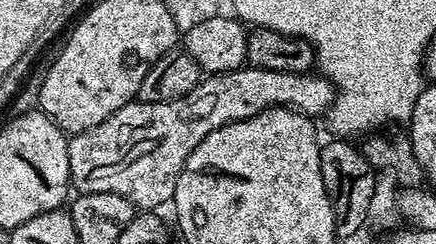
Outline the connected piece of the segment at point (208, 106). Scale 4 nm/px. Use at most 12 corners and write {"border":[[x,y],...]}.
{"border":[[240,68],[133,101],[67,143],[79,194],[151,212],[217,128],[324,115],[314,73]]}

